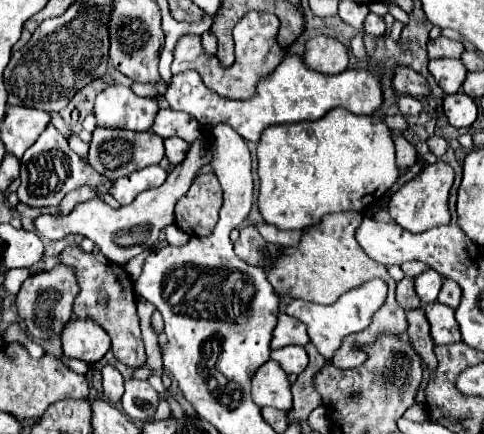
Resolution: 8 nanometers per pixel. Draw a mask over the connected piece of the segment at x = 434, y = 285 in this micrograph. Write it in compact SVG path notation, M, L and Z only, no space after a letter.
M427 269L415 277L415 291L423 303L433 303L437 301L437 295L441 291L441 283L443 283L443 277L437 271Z

